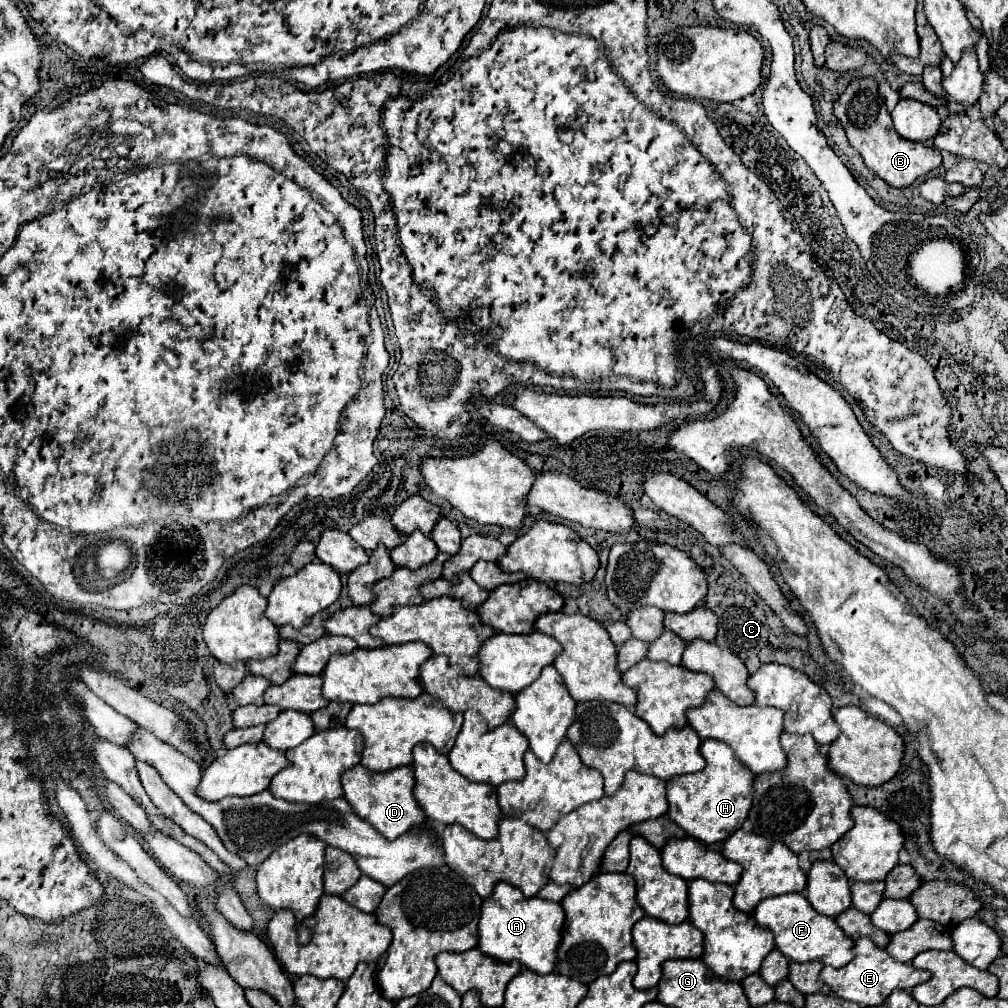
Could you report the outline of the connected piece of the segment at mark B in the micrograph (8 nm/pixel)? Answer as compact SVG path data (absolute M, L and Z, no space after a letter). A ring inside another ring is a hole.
M874 77L852 79L846 91L836 99L834 115L844 127L850 145L864 157L864 163L892 187L898 187L898 189L908 187L918 177L940 167L942 163L942 155L938 149L924 143L916 143L916 141L904 141L896 133L892 125L892 117L886 111L884 99L878 93L878 83Z

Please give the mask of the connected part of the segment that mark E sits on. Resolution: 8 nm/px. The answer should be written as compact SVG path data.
M860 937L856 941L854 947L856 957L846 965L846 967L824 967L820 977L824 983L828 983L832 987L832 991L844 999L844 1001L854 1001L860 1007L872 1007L872 1005L880 1005L886 1001L886 997L894 991L894 989L906 989L910 991L914 985L924 983L932 977L932 973L922 971L912 967L912 963L898 963L894 957L890 957L884 949L880 949L870 937Z

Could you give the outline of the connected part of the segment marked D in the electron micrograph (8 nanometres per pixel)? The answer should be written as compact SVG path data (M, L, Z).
M356 765L354 769L346 771L342 775L342 787L344 787L344 799L352 805L354 813L368 821L380 835L386 839L396 839L410 829L428 825L428 819L420 805L416 805L416 799L412 797L412 767L398 767L388 773L374 773L362 765Z

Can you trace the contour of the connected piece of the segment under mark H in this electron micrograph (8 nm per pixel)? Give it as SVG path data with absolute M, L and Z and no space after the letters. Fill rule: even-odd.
M704 739L700 752L706 759L706 767L700 773L680 775L668 781L668 817L680 825L690 837L702 841L704 845L714 845L738 831L752 809L754 775L748 765L736 759L734 751L716 739Z

